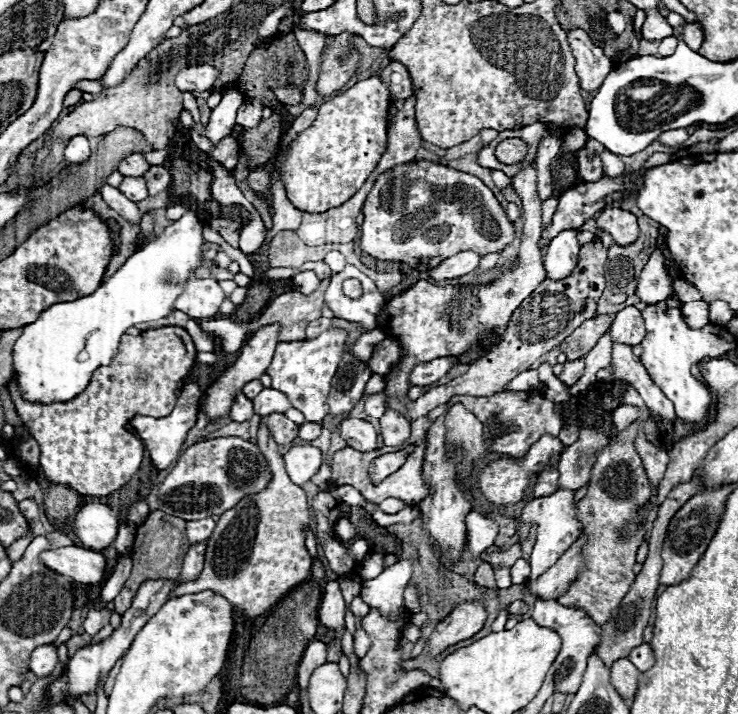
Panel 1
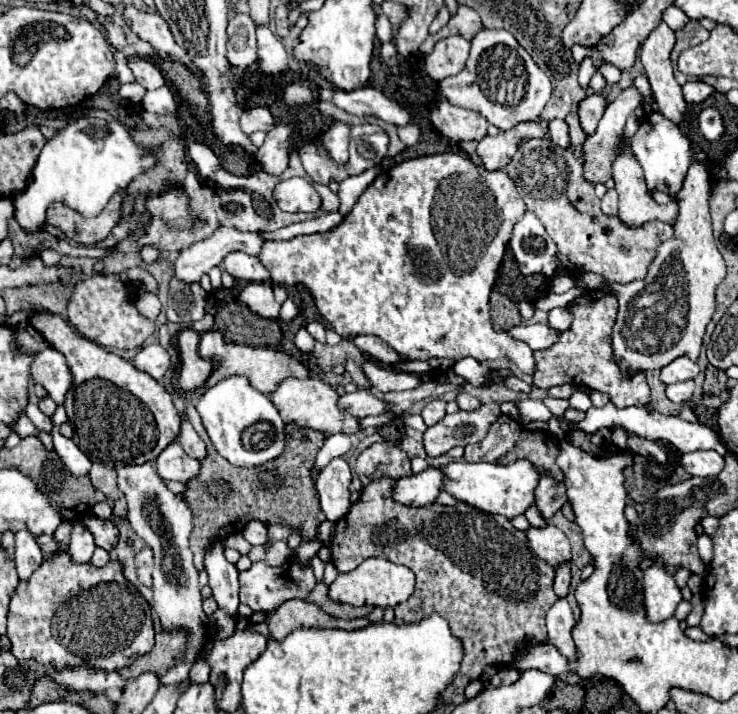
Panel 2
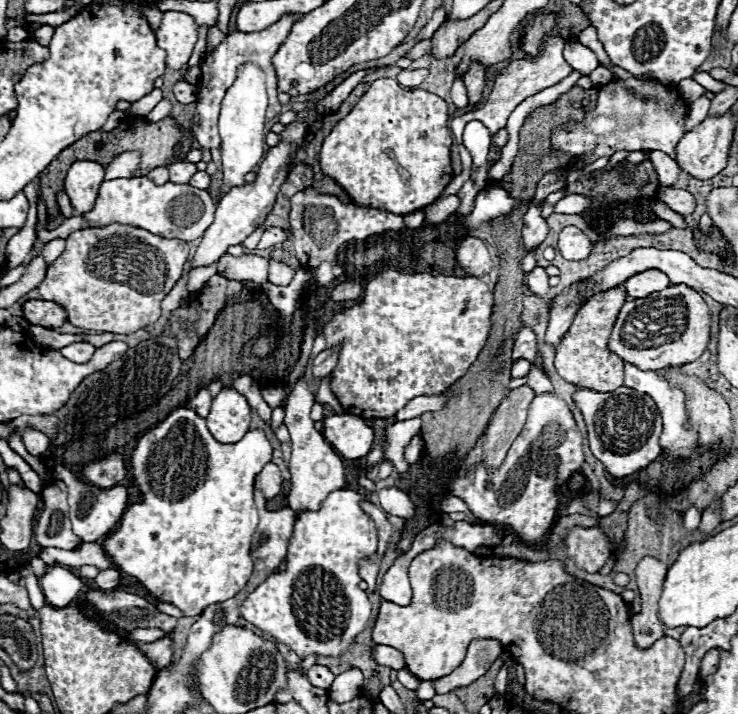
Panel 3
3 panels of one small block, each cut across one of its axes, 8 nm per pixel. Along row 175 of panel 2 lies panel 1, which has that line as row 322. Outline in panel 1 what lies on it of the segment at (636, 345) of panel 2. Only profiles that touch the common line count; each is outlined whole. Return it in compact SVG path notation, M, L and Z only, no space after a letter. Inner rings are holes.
M702 300L682 304L682 314L684 314L690 328L702 328L702 326L710 324L710 320L708 320L708 304L702 302Z

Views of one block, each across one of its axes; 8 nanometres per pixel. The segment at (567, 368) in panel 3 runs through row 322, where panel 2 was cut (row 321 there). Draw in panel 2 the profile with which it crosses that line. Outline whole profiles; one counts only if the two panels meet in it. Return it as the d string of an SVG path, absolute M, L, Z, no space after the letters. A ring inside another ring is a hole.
M588 290L580 294L576 300L572 300L566 308L574 320L570 328L560 334L560 340L556 344L548 350L542 350L540 356L536 358L534 386L548 390L556 384L584 384L592 390L606 394L616 408L648 406L650 388L646 384L644 372L638 372L632 378L624 380L610 352L610 332L618 312L616 296L604 290Z

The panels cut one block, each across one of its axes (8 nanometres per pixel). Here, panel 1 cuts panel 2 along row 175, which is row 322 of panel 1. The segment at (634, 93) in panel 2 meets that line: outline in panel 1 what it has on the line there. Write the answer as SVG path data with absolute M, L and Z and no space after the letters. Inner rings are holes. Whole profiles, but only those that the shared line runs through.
M598 314L590 320L586 320L584 324L580 324L562 344L562 352L568 356L568 360L578 360L582 356L586 356L596 342L600 340L602 334L606 334L606 330L610 328L610 322L614 320L612 314Z

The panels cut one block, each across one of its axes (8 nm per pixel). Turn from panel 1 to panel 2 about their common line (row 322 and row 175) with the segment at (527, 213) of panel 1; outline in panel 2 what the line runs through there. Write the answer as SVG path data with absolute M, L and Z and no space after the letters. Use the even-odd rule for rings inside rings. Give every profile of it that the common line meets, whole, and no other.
M452 152L434 154L434 156L420 156L420 158L406 160L406 162L398 164L398 166L394 166L390 170L390 176L388 176L388 170L380 172L376 176L376 180L358 198L358 202L354 204L352 212L346 214L344 220L334 230L324 232L324 234L296 236L292 240L268 240L262 246L262 252L258 254L258 258L268 268L270 276L272 276L272 282L284 284L284 286L304 284L310 290L310 294L314 296L316 308L322 314L322 318L342 338L344 336L354 336L358 332L374 334L374 336L382 338L392 350L396 350L406 360L430 360L430 358L462 360L462 358L470 356L470 358L474 358L478 362L486 362L486 360L496 360L496 358L508 358L524 374L532 376L534 368L536 368L534 352L530 348L526 348L526 344L522 344L518 340L510 340L510 336L506 336L506 332L496 332L492 328L490 314L488 314L488 296L490 296L490 290L494 286L494 280L496 280L496 274L498 274L504 250L506 250L508 240L510 240L510 228L514 226L514 220L520 220L524 216L524 212L526 212L526 204L524 204L522 196L518 194L514 182L510 180L510 176L504 170L488 172L486 168L478 168L468 156L452 154Z

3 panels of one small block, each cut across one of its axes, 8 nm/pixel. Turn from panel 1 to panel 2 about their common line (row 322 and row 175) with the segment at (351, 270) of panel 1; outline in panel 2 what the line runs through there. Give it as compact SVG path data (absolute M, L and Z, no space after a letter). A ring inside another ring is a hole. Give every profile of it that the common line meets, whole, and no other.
M380 166L376 168L370 168L358 176L350 176L346 180L340 182L340 192L338 192L338 198L340 198L340 214L346 216L352 206L356 204L356 200L360 198L360 194L374 182L374 178L380 174Z

